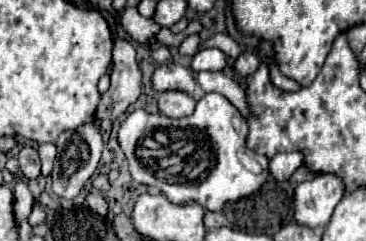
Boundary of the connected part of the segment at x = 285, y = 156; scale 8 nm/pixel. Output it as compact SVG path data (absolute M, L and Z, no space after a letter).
M297 151L293 153L277 153L271 161L269 161L269 173L275 181L285 181L289 179L303 163L303 155Z

